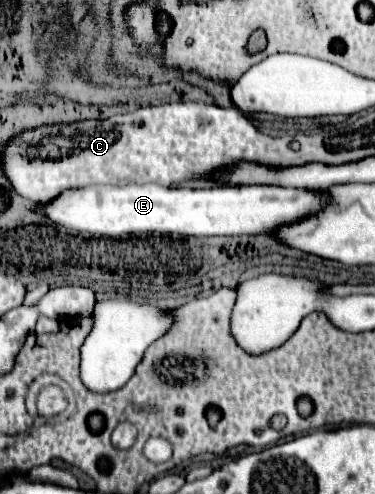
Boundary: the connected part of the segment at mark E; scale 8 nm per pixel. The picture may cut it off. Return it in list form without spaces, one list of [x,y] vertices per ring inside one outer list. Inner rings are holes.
[[[158,185],[126,187],[84,187],[62,193],[54,203],[44,203],[42,213],[54,223],[86,231],[88,235],[120,237],[132,233],[174,233],[174,235],[264,235],[292,225],[330,205],[326,191],[246,185],[216,189],[170,189]]]

